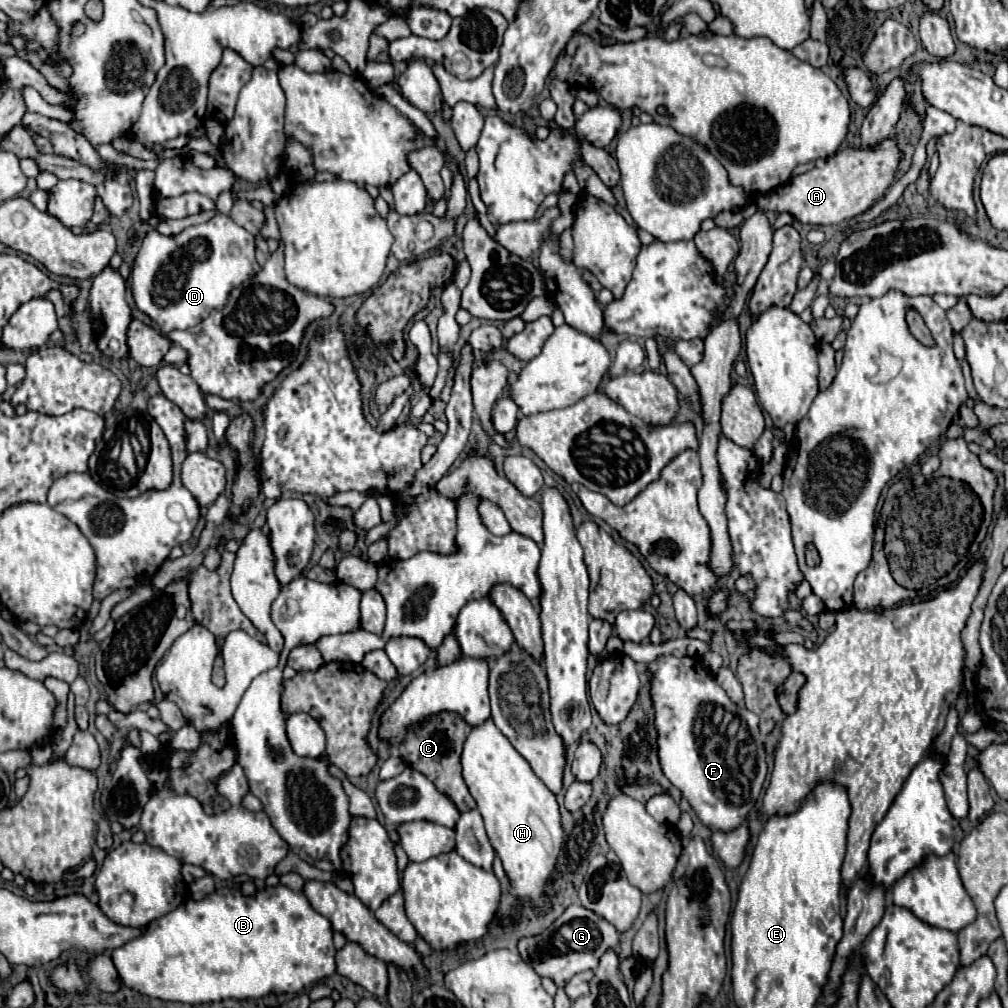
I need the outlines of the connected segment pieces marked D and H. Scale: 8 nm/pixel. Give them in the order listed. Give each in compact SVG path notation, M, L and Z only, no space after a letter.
M217 213L207 223L187 227L171 237L161 235L159 231L149 231L131 269L131 291L139 311L147 313L163 333L169 333L173 329L195 327L195 323L201 323L213 309L223 309L231 289L251 279L259 269L261 267L255 259L255 237L231 217Z
M491 721L471 731L463 747L461 763L465 783L485 821L487 837L503 861L511 895L519 895L527 903L543 903L543 887L551 871L555 871L559 847L563 845L563 825L555 795Z

